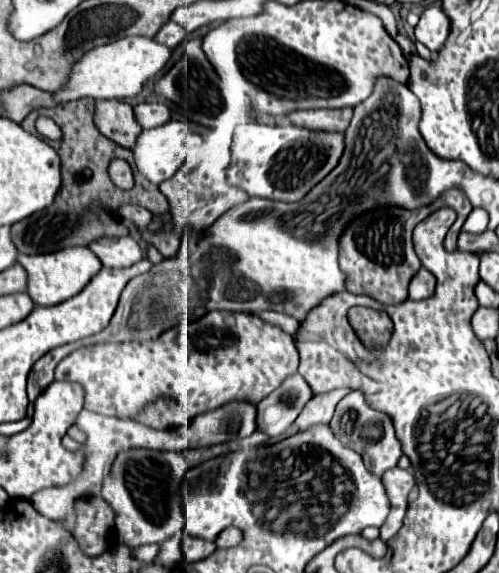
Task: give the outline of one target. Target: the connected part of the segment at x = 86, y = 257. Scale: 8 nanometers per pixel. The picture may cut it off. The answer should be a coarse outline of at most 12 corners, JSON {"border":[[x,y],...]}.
{"border":[[90,248],[20,254],[36,306],[64,302],[102,270]]}

